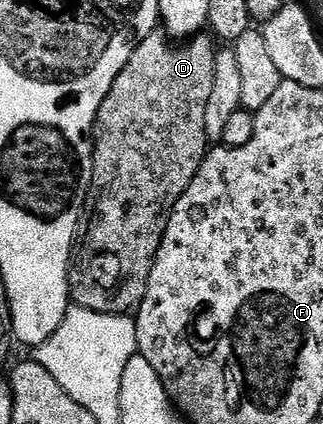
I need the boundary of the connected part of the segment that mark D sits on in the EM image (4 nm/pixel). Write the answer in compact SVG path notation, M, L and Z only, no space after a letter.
M154 34L148 36L146 40L140 41L137 49L131 54L127 66L123 66L119 78L115 78L107 98L103 98L103 106L99 106L97 124L93 128L93 181L89 187L87 219L82 223L77 233L73 245L73 258L69 266L69 295L76 307L119 316L132 313L140 308L143 298L147 294L147 282L151 278L151 266L153 265L153 259L157 256L159 246L163 242L169 213L179 202L179 198L185 193L187 186L191 186L199 166L205 161L205 153L211 147L207 132L204 129L204 123L206 121L207 102L210 101L211 90L215 86L215 58L219 48L217 44L216 46L213 45L215 40L212 35L205 35L198 34L188 42L174 42L168 35Z

